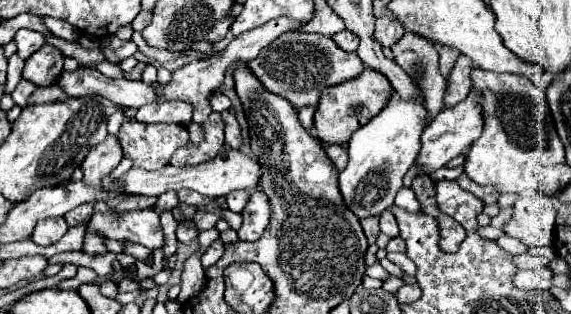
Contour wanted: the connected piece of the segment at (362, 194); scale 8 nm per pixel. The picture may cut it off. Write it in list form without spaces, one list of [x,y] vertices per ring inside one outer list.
[[[414,71],[410,75],[412,83],[418,87],[416,99],[402,99],[398,93],[392,93],[384,109],[364,127],[360,127],[348,141],[350,159],[346,169],[340,173],[340,191],[348,209],[358,219],[380,215],[384,209],[392,207],[398,189],[402,187],[402,179],[420,151],[420,135],[428,125],[428,111],[424,105],[420,77],[422,71]]]

